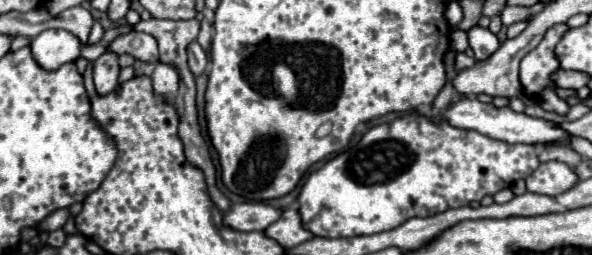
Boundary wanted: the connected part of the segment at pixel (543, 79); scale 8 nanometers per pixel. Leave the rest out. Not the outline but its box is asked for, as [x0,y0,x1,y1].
[520,24,576,100]

